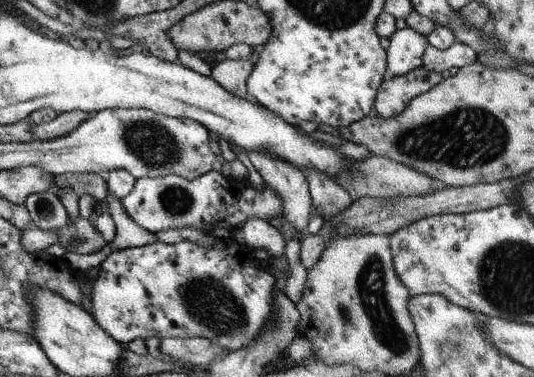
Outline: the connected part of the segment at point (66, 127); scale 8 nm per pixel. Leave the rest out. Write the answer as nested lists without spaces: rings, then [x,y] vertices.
[[[69,111],[58,113],[57,116],[48,123],[35,125],[31,122],[30,133],[33,139],[51,140],[69,134],[76,129],[86,118],[91,116],[88,112]]]

